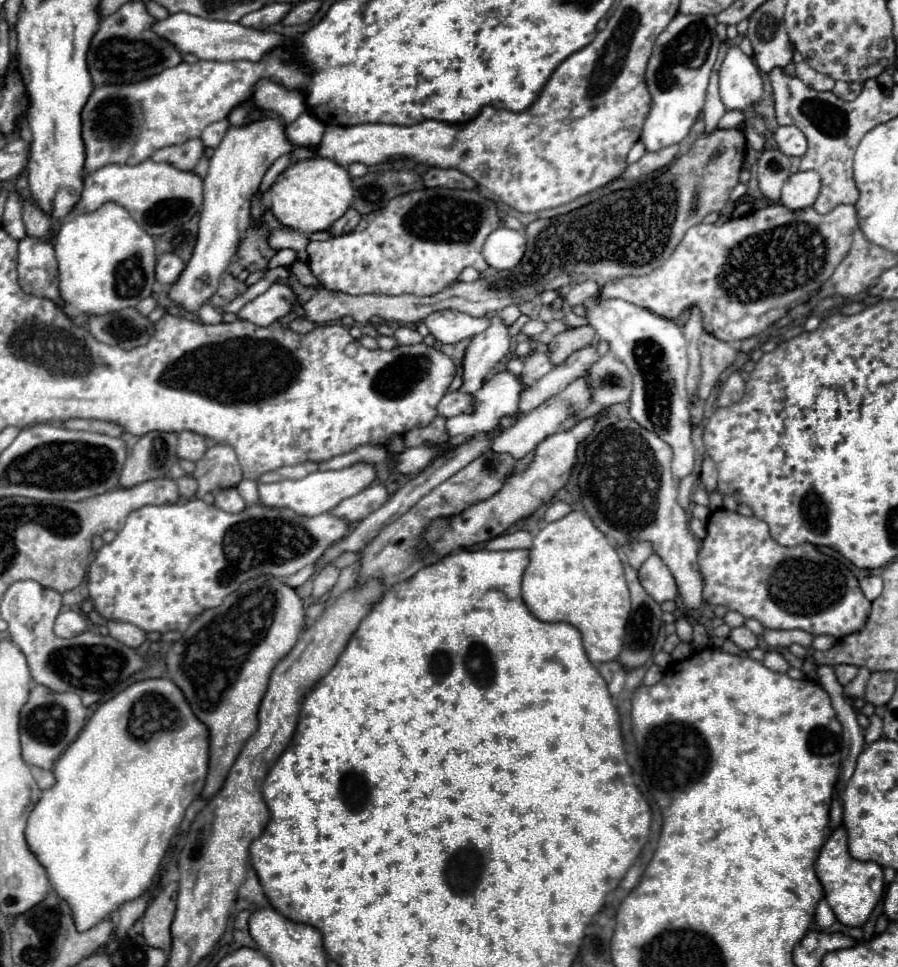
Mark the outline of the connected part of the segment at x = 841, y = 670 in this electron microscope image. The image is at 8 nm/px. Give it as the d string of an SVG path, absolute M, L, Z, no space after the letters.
M840 664L840 666L836 666L834 668L834 672L836 672L836 678L838 678L838 682L842 684L842 686L846 686L856 674L858 674L858 668L856 666L846 666L846 664Z

